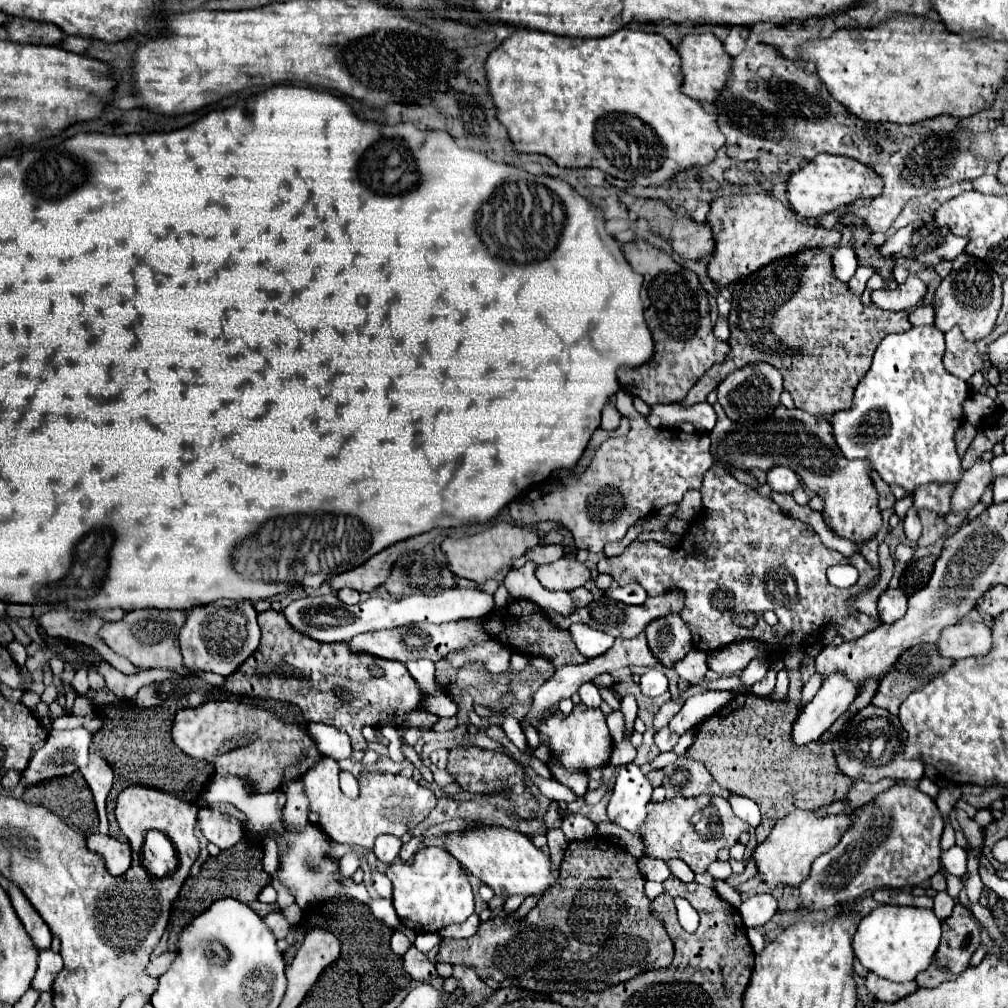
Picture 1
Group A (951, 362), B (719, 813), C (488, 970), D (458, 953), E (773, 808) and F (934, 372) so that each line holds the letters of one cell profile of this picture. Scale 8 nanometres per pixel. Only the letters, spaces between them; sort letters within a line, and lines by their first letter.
A
B
C D
E
F

